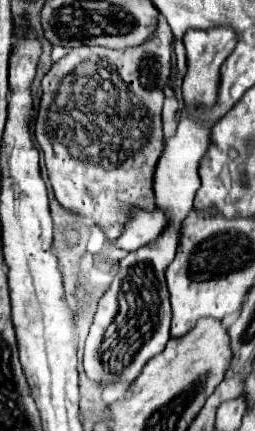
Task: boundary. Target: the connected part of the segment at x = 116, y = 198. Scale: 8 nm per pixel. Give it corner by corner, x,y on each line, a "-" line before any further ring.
159,16
159,24
157,24
155,32
143,44
133,46
133,48
123,48
123,50
109,50
109,48
103,48
103,46
73,48
67,56
63,56
59,62
55,62
41,80
43,94
41,94
41,102
39,102
39,110
37,110
37,118
35,118
35,138
41,146
41,150
43,150
49,180
51,180
51,186
55,190
55,198
69,212
81,216
83,220
91,220
93,226
103,230
107,240
117,240
117,236
121,234
121,228
123,228
123,222
125,222
125,218
123,218
123,208
125,206
139,206
139,208
145,208
145,210
155,208
155,202
153,202
153,170
155,170
155,164
157,164
157,160
163,152
163,144
165,144
163,128
161,128
161,108
163,108
163,88
169,86
169,76
171,76
171,56
173,56
173,34
171,34
171,28
169,28
165,16

